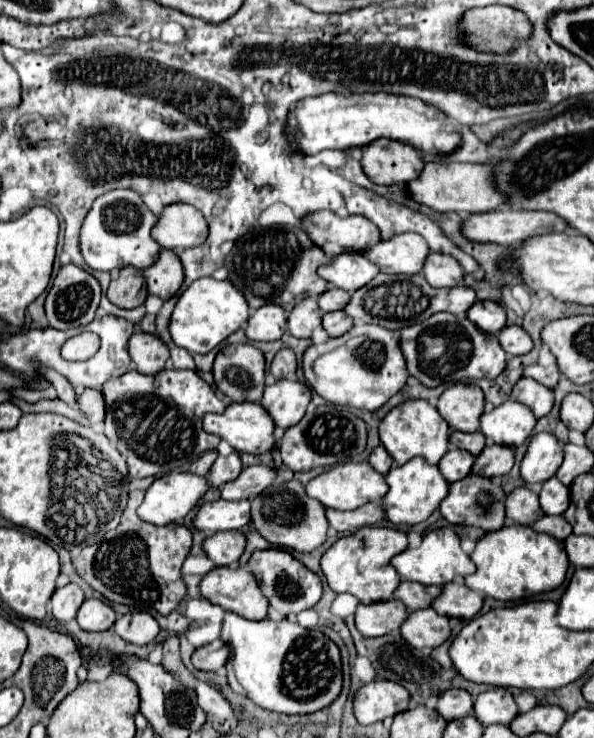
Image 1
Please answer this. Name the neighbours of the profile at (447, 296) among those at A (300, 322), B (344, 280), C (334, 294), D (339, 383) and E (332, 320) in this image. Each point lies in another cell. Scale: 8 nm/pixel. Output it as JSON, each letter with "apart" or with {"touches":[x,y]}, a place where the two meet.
{"A":"apart","B":{"touches":[367,283]},"C":{"touches":[347,301]},"D":{"touches":[386,328]},"E":{"touches":[348,316]}}

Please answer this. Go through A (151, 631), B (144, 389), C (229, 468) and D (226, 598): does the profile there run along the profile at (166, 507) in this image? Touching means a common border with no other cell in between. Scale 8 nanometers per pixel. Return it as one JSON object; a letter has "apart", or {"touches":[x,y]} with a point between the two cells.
{"A":"apart","B":{"touches":[167,474]},"C":{"touches":[207,481]},"D":"apart"}

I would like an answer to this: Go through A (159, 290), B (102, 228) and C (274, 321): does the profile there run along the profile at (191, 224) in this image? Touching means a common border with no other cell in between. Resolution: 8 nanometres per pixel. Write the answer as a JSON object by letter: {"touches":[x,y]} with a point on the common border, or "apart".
{"A":{"touches":[168,248]},"B":{"touches":[151,235]},"C":"apart"}

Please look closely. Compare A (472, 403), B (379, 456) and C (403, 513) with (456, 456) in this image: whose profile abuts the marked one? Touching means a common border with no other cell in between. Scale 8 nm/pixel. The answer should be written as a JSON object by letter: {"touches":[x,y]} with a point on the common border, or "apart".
{"A":"apart","B":"apart","C":{"touches":[442,475]}}

